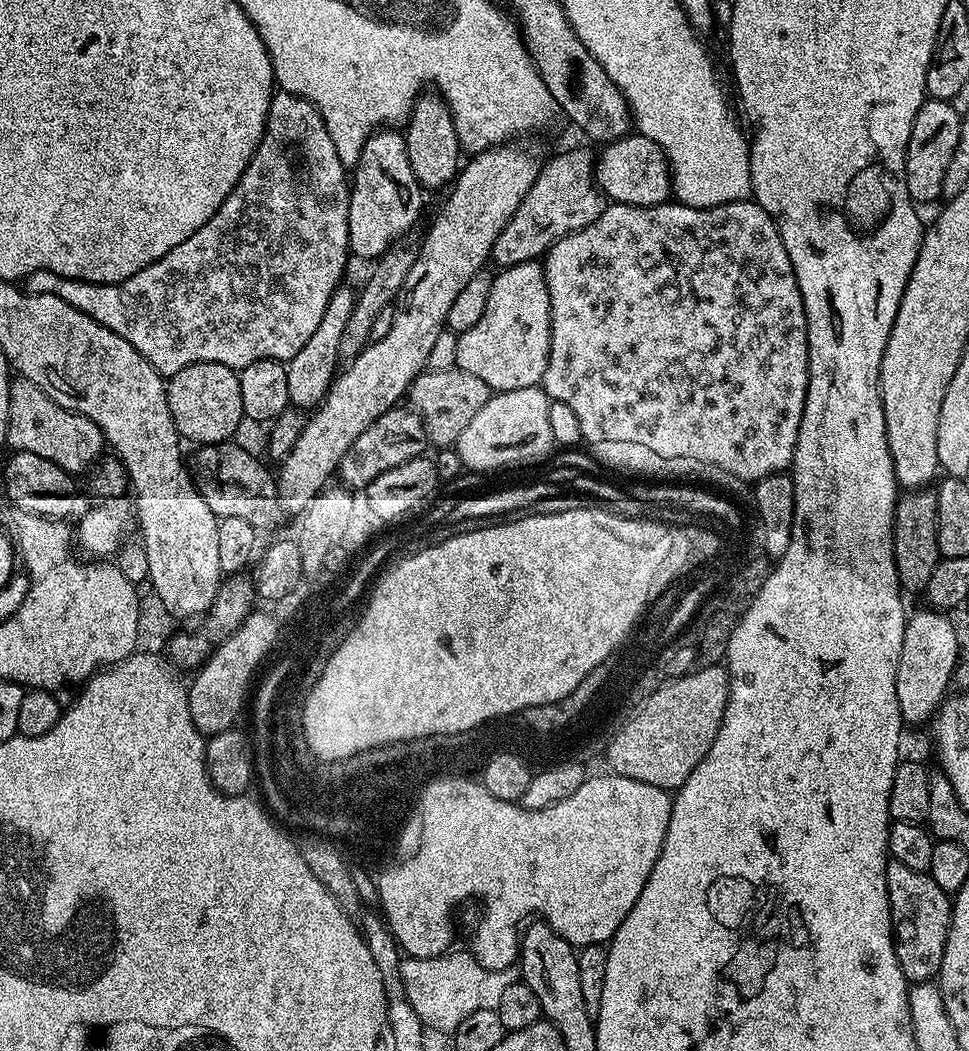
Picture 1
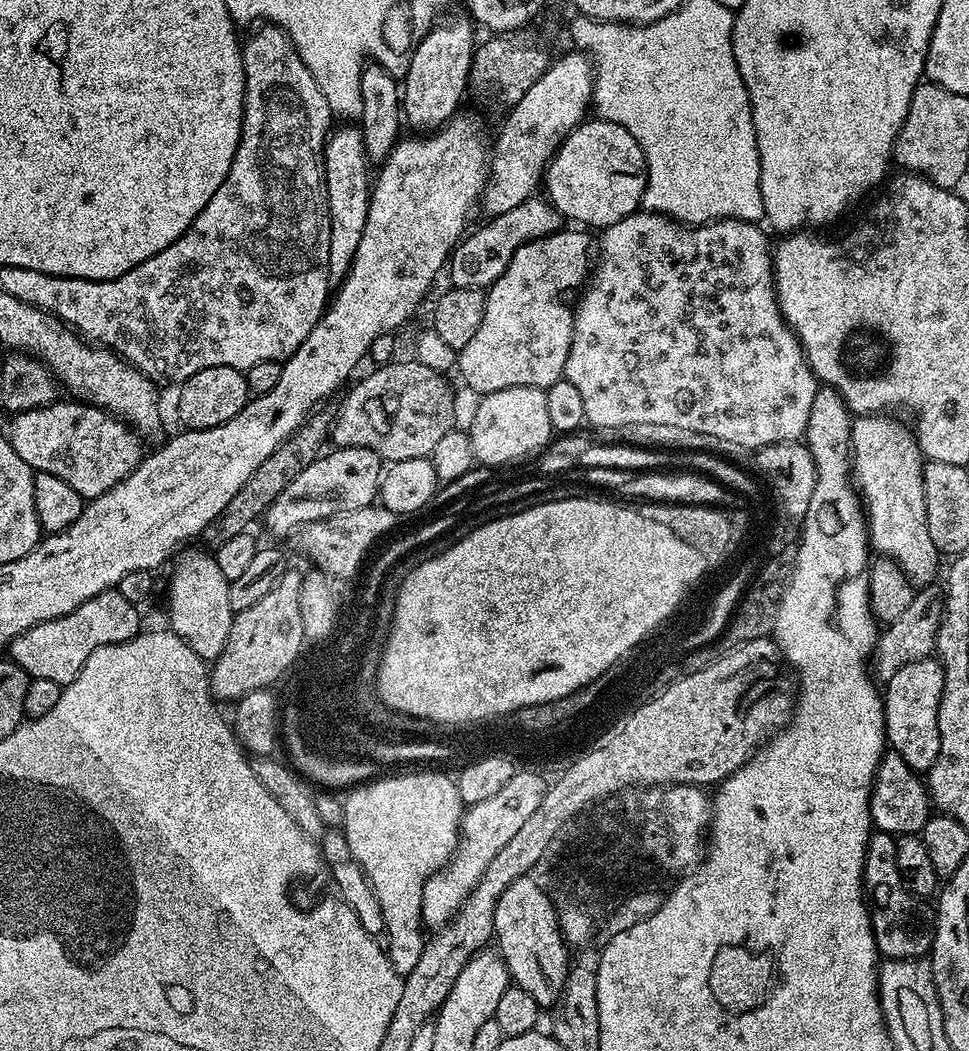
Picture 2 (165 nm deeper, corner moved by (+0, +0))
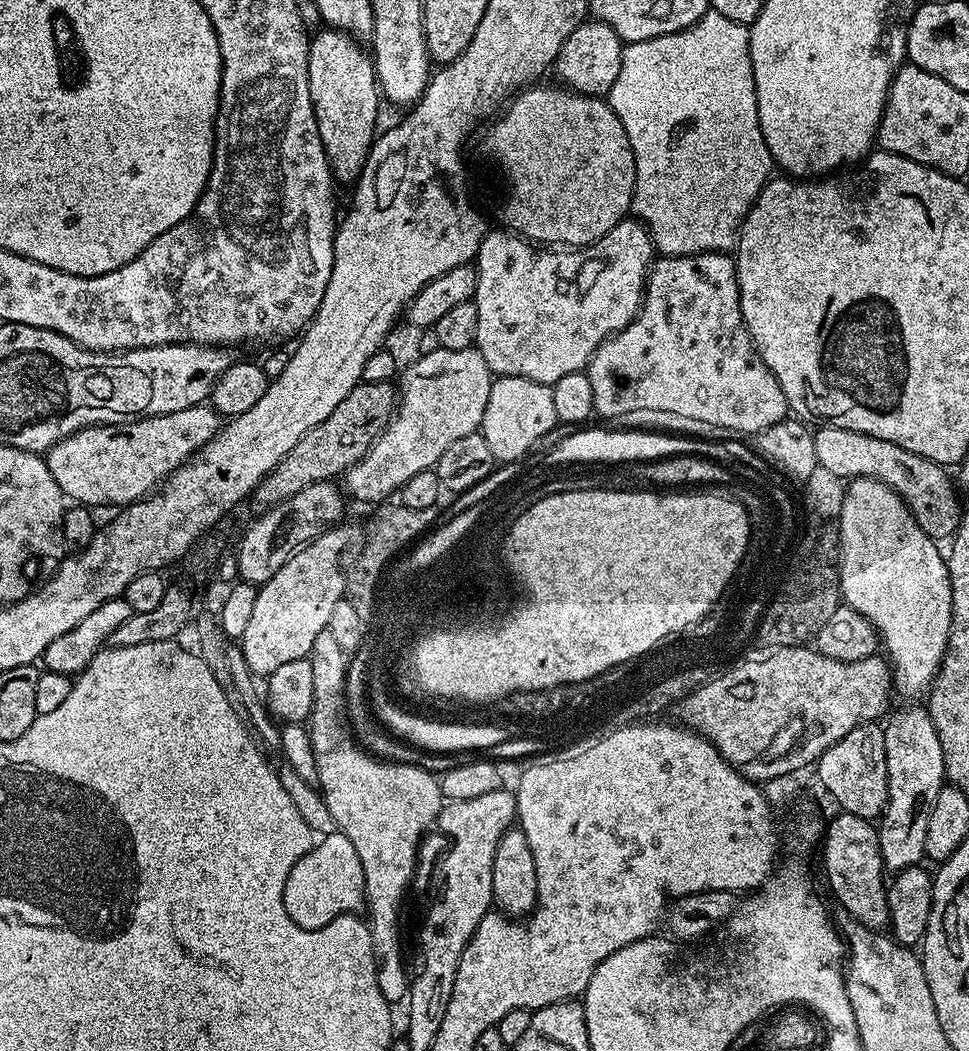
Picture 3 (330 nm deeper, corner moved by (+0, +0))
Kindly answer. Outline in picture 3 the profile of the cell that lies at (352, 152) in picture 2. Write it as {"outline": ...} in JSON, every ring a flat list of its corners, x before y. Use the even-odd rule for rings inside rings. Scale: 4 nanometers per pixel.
{"outline":[[323,30,308,41,308,81,310,82,310,98,314,106,314,118,318,122,318,134,322,138,324,153,328,156,328,165,332,167,332,175,337,181,351,185,360,176,364,163,368,160,368,151,377,135,376,119,380,116,382,93,376,82,376,68,372,65,372,57,367,51,359,48,357,41,347,32]]}

